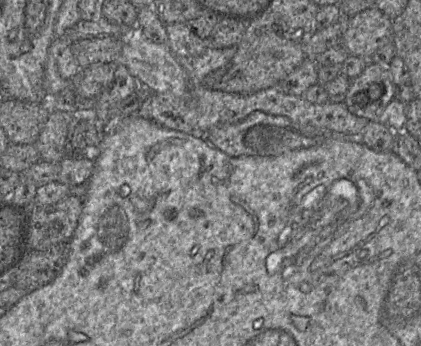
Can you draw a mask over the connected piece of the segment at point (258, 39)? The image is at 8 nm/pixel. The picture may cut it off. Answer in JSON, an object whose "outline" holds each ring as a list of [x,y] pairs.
{"outline":[[[269,9],[247,21],[245,33],[236,47],[235,55],[225,66],[209,73],[203,79],[202,84],[206,88],[229,93],[252,94],[279,85],[307,59],[304,42],[292,41],[281,35]]]}

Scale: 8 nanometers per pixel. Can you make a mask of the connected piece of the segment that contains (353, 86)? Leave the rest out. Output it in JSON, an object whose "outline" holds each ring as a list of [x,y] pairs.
{"outline":[[[368,62],[365,69],[351,79],[344,103],[349,111],[369,121],[378,121],[386,106],[394,99],[396,85],[388,66]]]}

